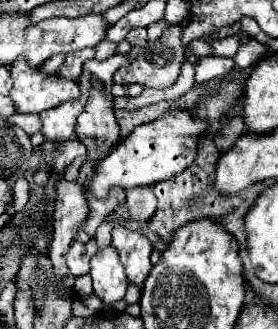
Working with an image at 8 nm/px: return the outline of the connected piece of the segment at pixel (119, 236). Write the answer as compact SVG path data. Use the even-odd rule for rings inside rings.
M115 227L111 235L113 235L111 245L119 253L119 261L125 267L125 275L129 283L141 289L153 267L149 261L149 255L153 251L151 241L145 235L137 231L129 231L125 227Z

